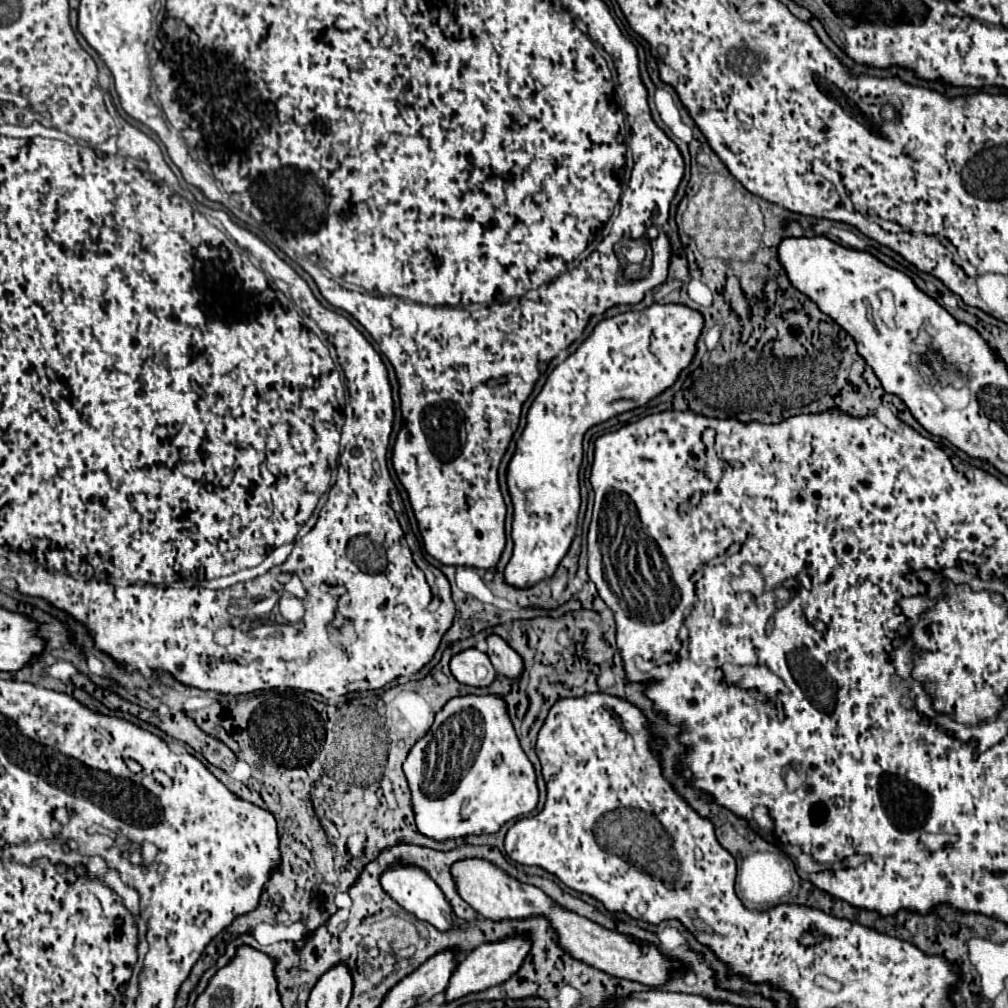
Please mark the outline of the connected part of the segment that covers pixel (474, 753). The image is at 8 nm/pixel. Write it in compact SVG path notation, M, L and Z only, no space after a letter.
M458 696L452 698L438 714L432 728L410 750L404 762L404 774L412 792L412 810L420 834L444 842L466 836L494 834L506 822L530 814L538 806L536 772L520 748L514 726L508 718L506 704L498 696Z

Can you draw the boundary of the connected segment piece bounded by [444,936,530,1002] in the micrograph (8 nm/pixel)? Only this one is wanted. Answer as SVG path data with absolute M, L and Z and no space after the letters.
M528 936L526 938L506 938L506 942L490 942L486 946L480 946L478 950L474 950L474 954L468 954L464 960L458 962L444 990L444 1002L454 1002L466 994L482 992L482 990L496 986L498 982L506 982L506 978L510 978L510 974L518 970L518 966L522 964L522 958L526 958L526 950L530 950Z

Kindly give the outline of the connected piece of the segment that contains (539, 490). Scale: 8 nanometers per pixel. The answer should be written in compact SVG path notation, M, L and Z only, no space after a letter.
M652 304L640 312L628 310L600 320L594 332L578 346L578 350L554 368L542 392L528 410L528 424L516 444L516 452L506 472L508 492L514 506L514 552L504 570L506 584L524 590L554 576L576 534L576 520L580 512L578 472L582 464L584 434L588 428L602 424L622 412L646 406L654 396L670 388L678 380L680 372L688 368L696 356L696 342L702 334L702 328L702 314L684 304Z

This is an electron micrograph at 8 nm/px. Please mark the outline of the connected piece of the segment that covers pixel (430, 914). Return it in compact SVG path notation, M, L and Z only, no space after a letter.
M392 866L388 872L382 874L380 884L390 894L390 898L394 898L406 912L414 914L418 920L432 924L436 930L448 932L460 924L456 920L456 914L454 914L450 902L438 888L438 884L424 870L414 870L414 866Z

